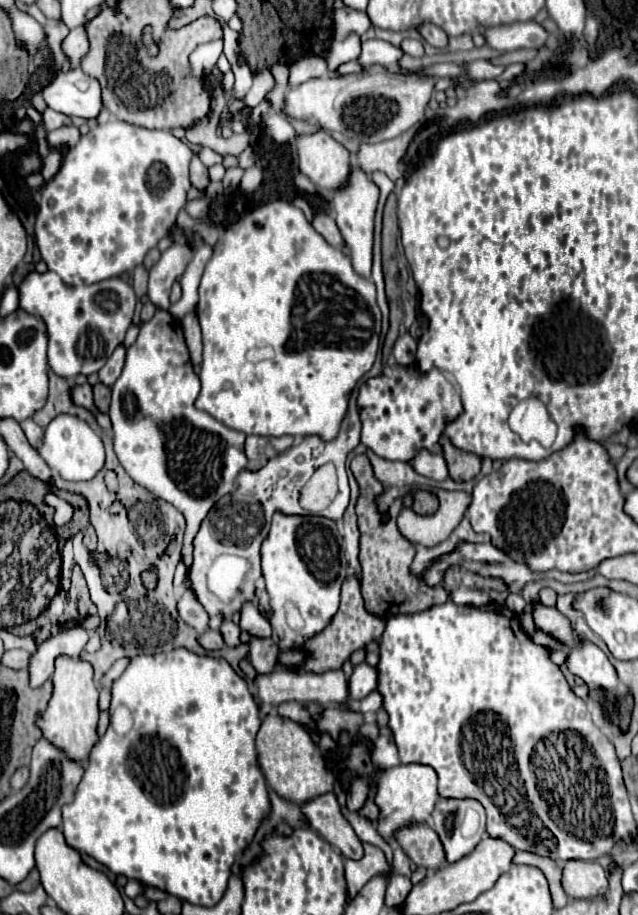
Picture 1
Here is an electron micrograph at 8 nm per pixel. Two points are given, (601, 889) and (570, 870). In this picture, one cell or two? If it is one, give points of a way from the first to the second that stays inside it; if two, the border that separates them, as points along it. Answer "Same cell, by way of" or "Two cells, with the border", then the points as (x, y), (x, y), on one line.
Same cell, by way of (586, 874)

